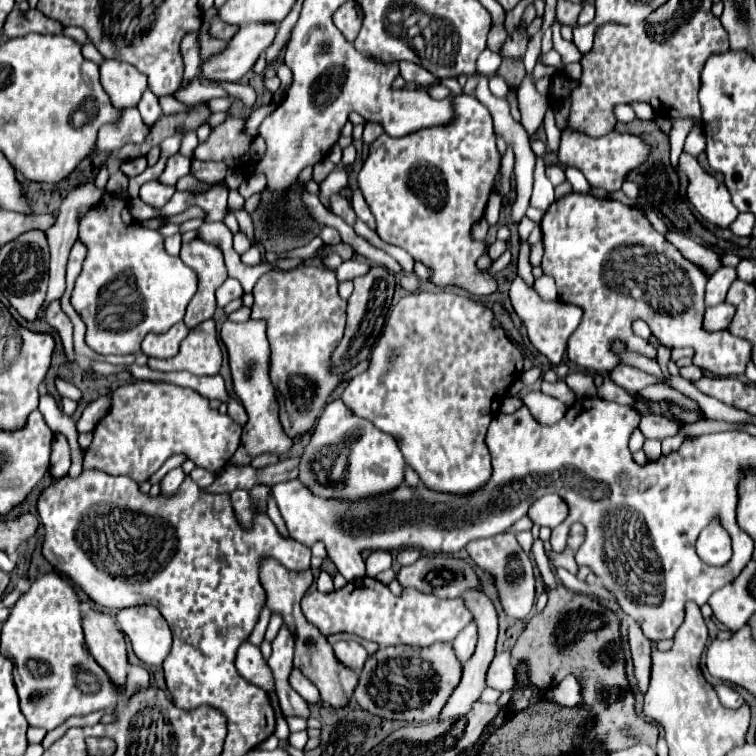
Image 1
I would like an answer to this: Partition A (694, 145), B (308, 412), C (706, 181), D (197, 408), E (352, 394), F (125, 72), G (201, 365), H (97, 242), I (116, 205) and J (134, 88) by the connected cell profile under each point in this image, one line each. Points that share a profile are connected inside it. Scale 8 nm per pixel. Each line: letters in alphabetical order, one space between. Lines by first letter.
A
B
C
D
E
F J
G
H I

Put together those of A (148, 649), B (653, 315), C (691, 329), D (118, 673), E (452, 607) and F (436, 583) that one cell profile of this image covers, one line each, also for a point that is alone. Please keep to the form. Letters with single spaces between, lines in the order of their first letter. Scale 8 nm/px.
A
B C
D
E
F

